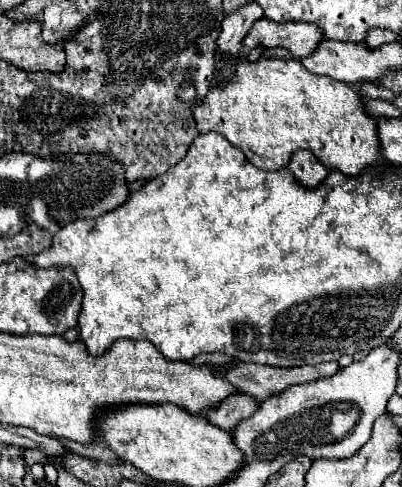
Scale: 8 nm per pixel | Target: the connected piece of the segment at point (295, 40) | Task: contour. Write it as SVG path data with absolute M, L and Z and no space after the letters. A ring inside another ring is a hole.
M260 19L252 25L246 41L242 41L242 55L248 55L254 47L286 47L294 59L310 55L322 41L322 33L312 23L274 23Z

